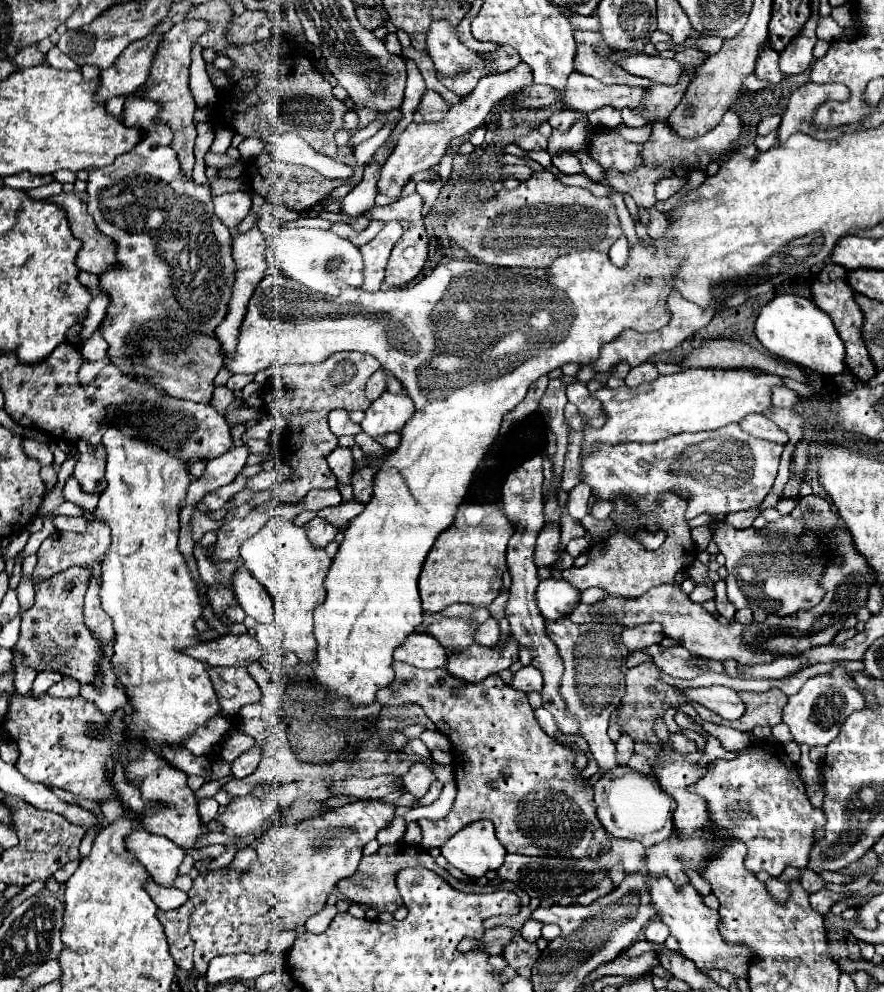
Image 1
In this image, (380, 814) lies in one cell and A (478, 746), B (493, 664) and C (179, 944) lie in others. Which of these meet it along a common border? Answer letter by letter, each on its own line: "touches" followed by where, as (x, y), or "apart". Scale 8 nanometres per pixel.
A: apart
B: apart
C: touches (189, 933)

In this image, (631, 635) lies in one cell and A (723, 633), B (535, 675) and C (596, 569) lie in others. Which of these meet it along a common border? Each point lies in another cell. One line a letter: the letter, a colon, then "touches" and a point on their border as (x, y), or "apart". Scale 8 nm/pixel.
A: touches (648, 623)
B: apart
C: apart

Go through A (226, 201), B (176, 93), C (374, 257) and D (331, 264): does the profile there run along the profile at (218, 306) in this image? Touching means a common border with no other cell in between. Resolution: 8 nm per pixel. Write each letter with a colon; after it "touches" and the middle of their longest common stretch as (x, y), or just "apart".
A: touches (217, 216)
B: touches (171, 133)
C: apart
D: apart

